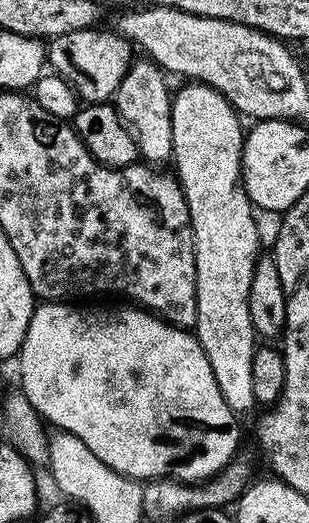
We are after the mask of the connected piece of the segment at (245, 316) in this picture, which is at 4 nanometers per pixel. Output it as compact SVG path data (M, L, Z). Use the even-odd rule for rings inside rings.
M186 83L186 88L176 89L172 97L173 113L171 130L173 131L173 160L177 169L175 175L181 181L185 192L185 201L191 214L193 227L193 245L195 246L195 270L197 271L197 305L199 318L195 335L211 362L211 374L219 382L219 394L238 414L255 408L255 386L251 383L251 358L255 351L255 333L247 298L251 294L251 274L259 255L257 247L261 236L257 233L257 220L253 217L255 206L245 192L245 182L241 179L241 150L243 147L242 117L229 104L227 98L207 84Z

